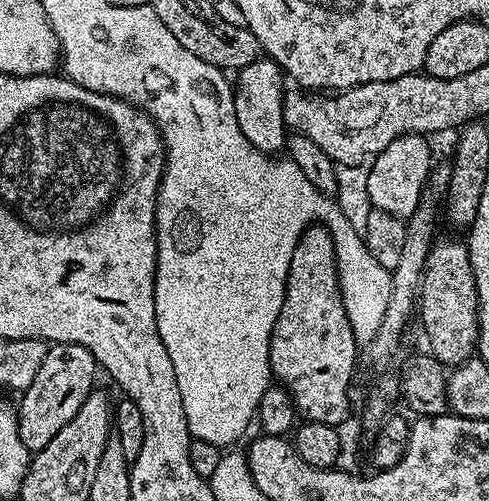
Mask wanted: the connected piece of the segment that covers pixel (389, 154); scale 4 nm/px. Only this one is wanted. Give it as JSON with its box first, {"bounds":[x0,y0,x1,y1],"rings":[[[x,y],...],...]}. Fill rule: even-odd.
{"bounds":[367,135,434,220],"rings":[[[424,135],[400,136],[378,156],[373,157],[367,174],[367,191],[376,211],[407,220],[421,207],[421,195],[434,167],[433,152]]]}

